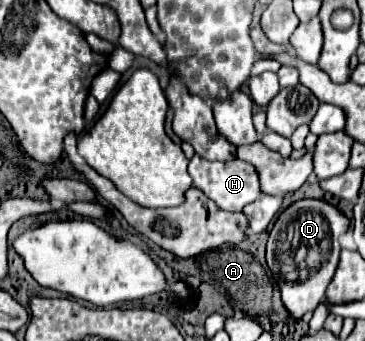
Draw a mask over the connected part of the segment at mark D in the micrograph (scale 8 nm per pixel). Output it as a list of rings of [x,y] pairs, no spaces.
[[[299,200],[291,204],[287,210],[281,212],[279,220],[275,222],[273,230],[269,232],[269,242],[267,242],[267,266],[281,290],[281,300],[283,306],[287,308],[289,316],[299,320],[305,312],[315,310],[319,302],[325,296],[325,288],[331,282],[335,274],[335,266],[339,262],[339,236],[345,234],[349,228],[349,220],[331,204],[323,200]]]

